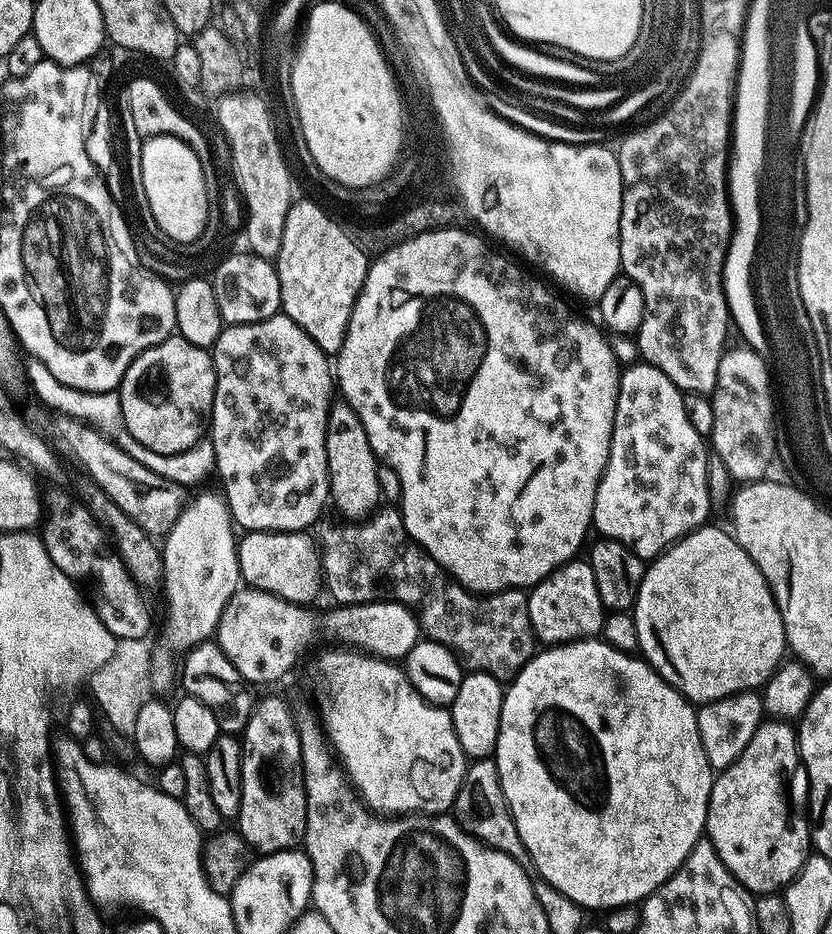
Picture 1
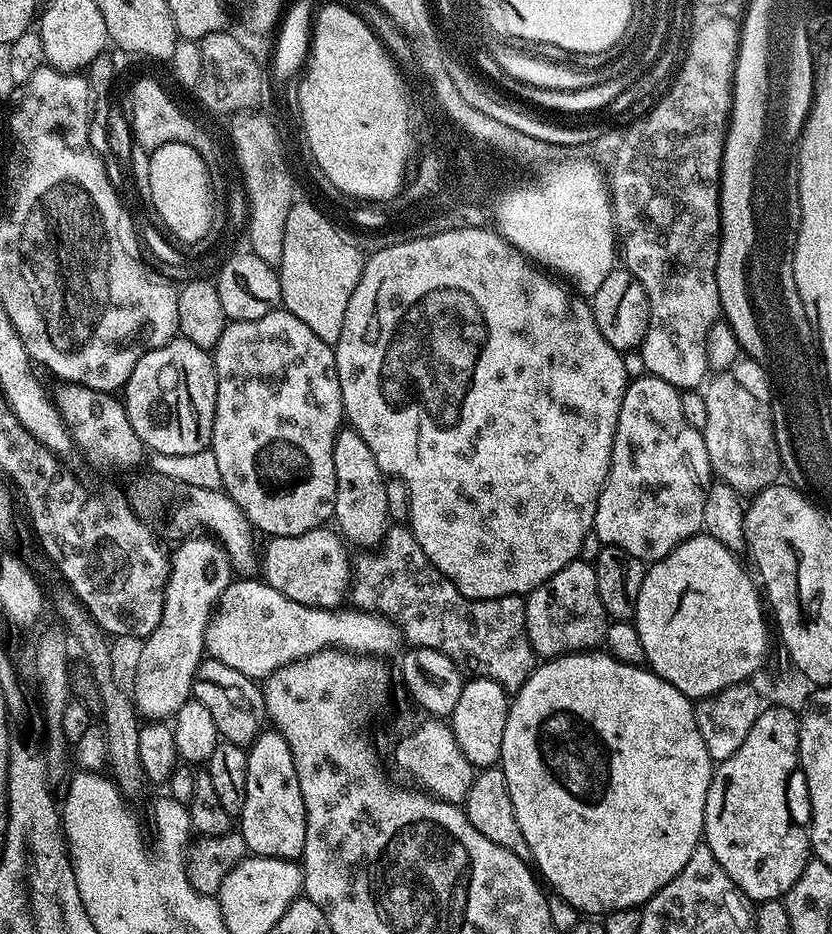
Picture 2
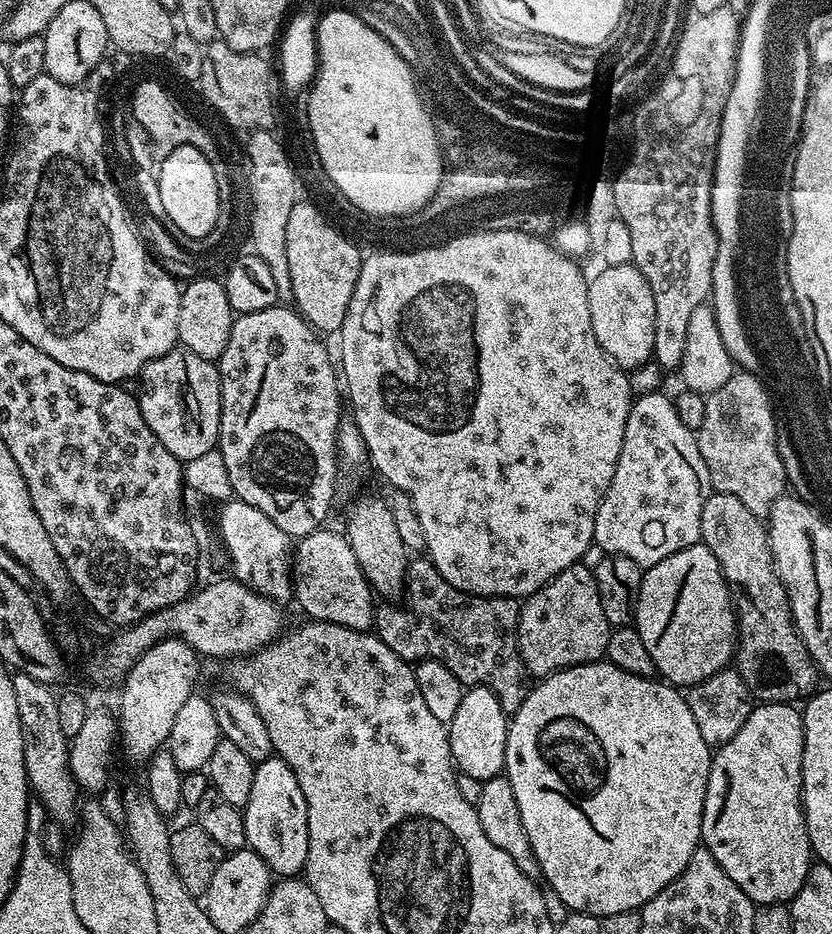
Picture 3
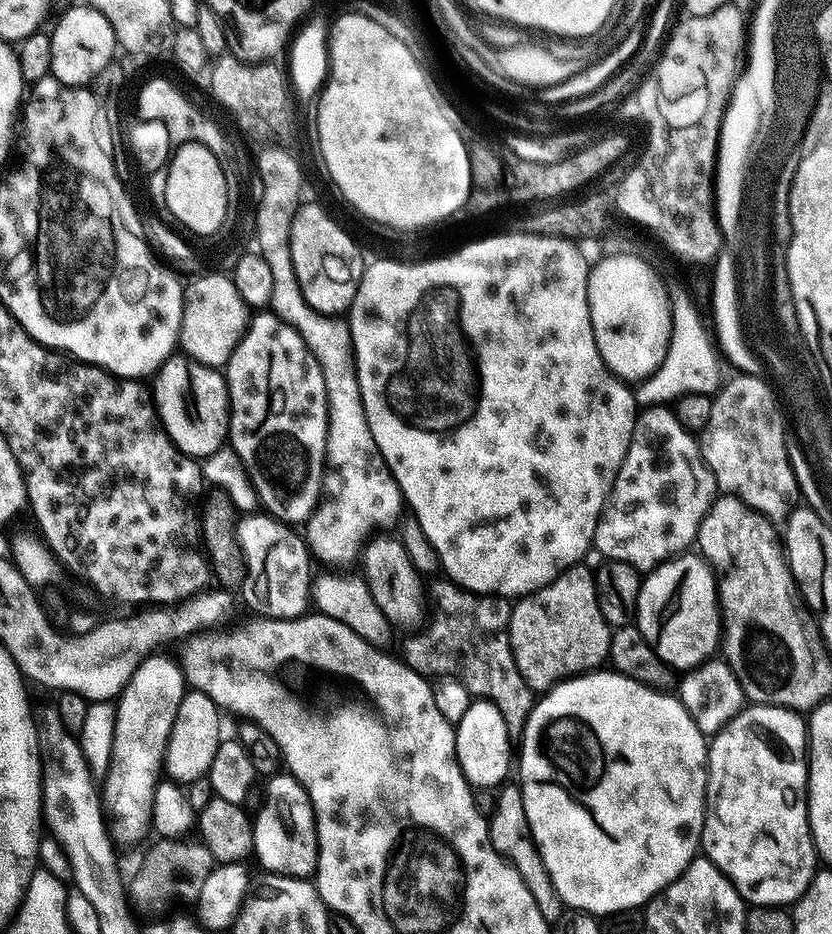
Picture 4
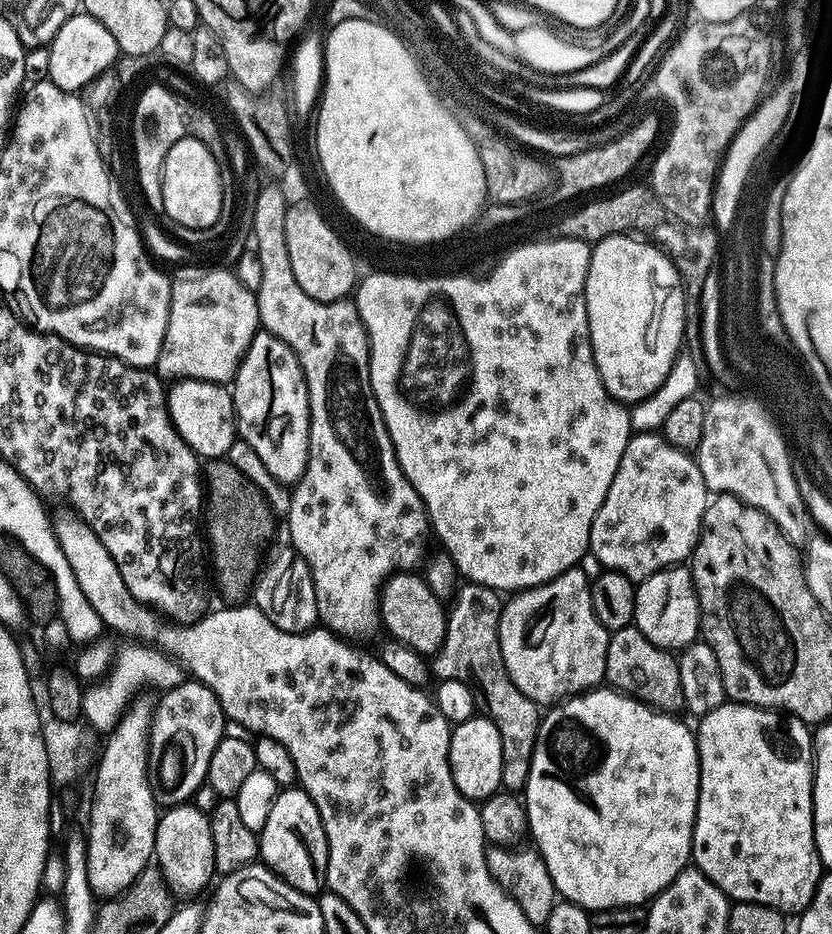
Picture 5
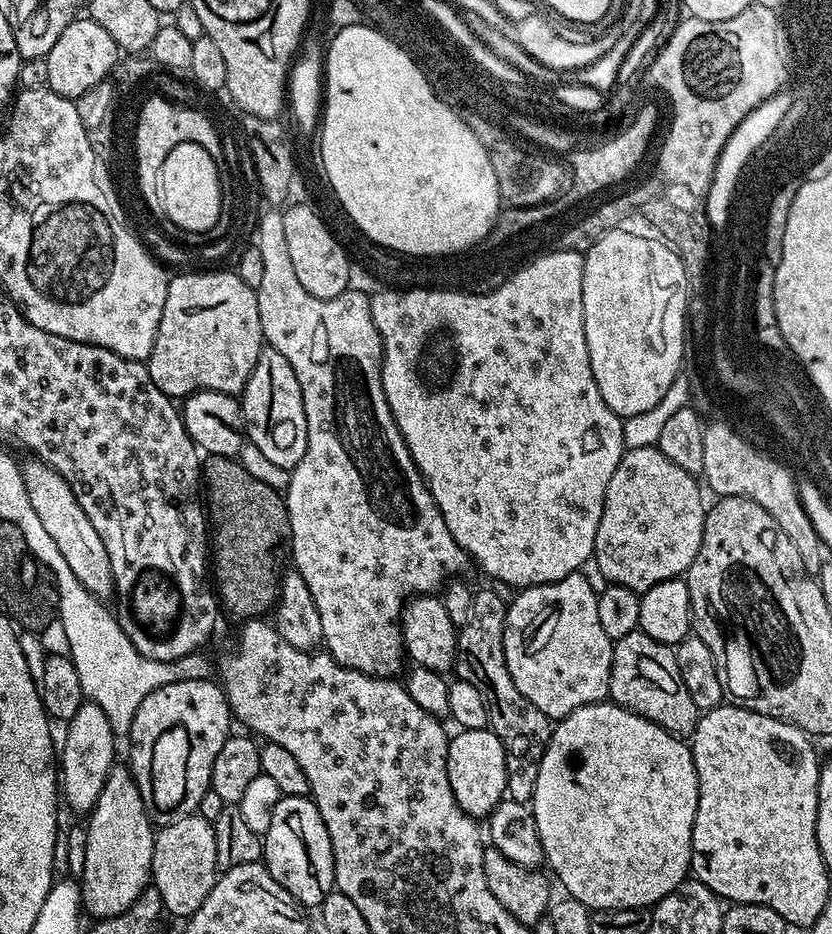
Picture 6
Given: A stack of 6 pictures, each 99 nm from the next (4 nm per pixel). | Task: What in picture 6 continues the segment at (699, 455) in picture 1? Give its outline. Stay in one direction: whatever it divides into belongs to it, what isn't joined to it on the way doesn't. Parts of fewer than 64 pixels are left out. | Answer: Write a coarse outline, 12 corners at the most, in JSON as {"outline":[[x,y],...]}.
{"outline":[[655,446],[604,490],[594,565],[642,594],[687,573],[697,477]]}

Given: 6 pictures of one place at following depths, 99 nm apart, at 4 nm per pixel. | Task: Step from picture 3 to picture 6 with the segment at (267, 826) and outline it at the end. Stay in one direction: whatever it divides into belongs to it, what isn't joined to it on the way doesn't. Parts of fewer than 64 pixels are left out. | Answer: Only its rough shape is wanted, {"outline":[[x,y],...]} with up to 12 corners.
{"outline":[[280,796],[262,863],[305,909],[336,883],[330,834],[308,796]]}

